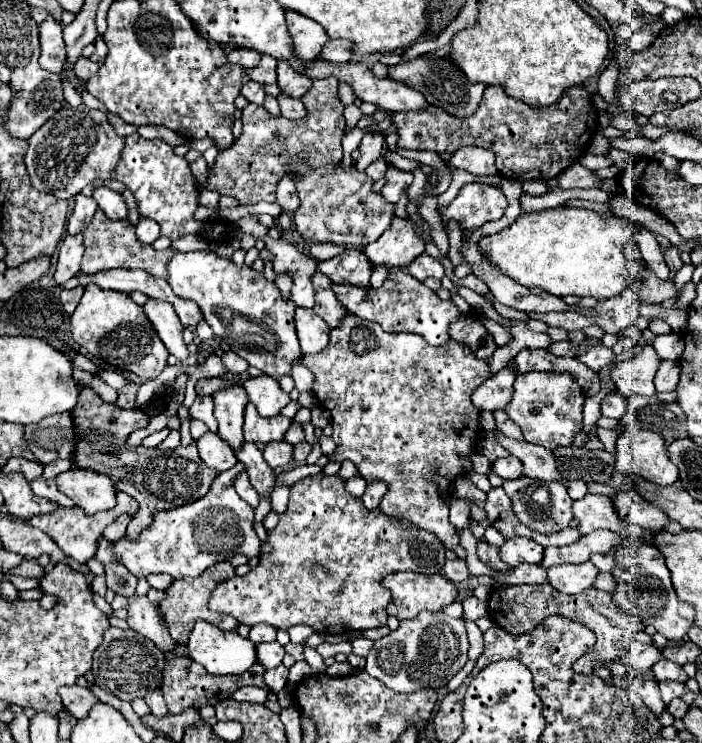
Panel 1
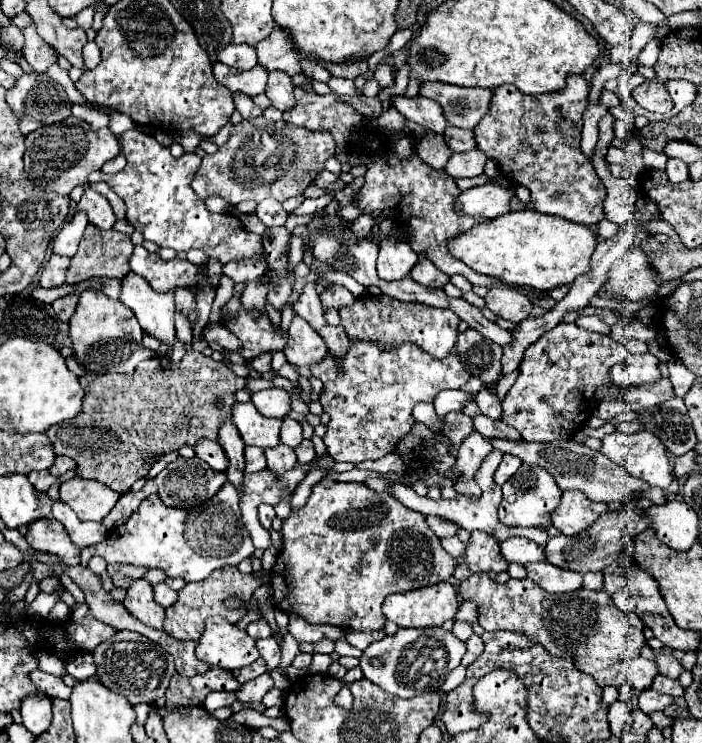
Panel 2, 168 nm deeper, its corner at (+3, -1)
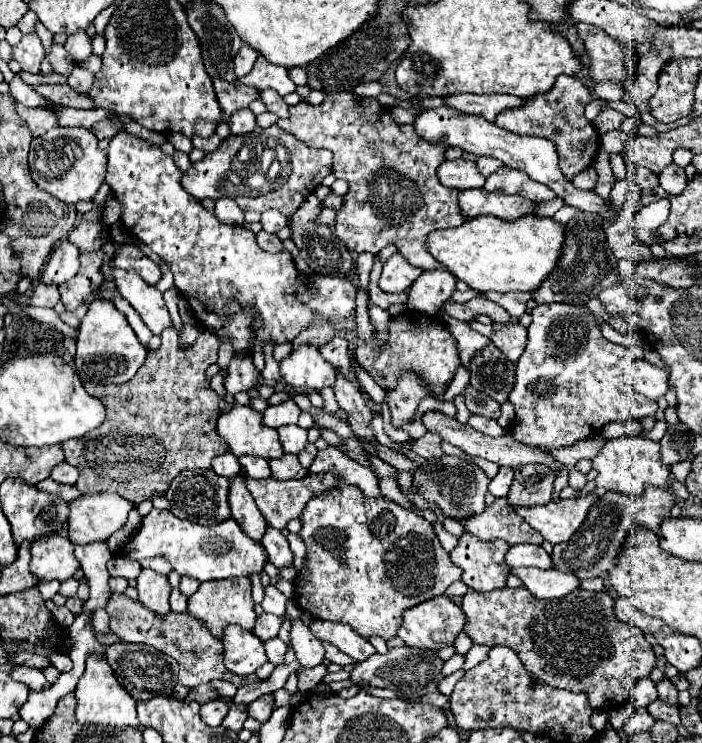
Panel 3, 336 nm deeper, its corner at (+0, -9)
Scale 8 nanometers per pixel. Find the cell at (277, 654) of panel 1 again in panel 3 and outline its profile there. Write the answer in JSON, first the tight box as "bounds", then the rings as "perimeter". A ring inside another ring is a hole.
{"bounds":[264,637,288,665],"perimeter":[[[276,637],[276,639],[266,641],[266,643],[264,643],[264,649],[266,649],[268,661],[270,661],[270,663],[274,663],[274,665],[280,665],[280,663],[284,661],[284,653],[286,653],[288,645]]]}

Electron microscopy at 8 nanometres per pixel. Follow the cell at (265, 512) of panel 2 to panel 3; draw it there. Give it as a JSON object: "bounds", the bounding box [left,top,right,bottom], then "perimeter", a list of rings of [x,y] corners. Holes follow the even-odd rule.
{"bounds":[260,525,292,569],"perimeter":[[[268,525],[268,529],[266,529],[266,533],[264,533],[264,537],[262,537],[260,543],[264,545],[264,549],[266,549],[272,565],[276,565],[278,569],[286,567],[286,565],[292,565],[292,551],[288,547],[286,537],[278,529],[274,529],[274,527]]]}

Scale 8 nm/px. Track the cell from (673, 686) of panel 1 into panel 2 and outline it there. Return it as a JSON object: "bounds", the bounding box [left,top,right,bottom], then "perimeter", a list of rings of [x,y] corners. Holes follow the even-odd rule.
{"bounds":[639,689,673,715],"perimeter":[[[645,689],[639,693],[639,709],[645,715],[651,715],[655,711],[663,711],[669,703],[673,703],[671,697],[661,695],[661,693],[653,693],[653,689]]]}

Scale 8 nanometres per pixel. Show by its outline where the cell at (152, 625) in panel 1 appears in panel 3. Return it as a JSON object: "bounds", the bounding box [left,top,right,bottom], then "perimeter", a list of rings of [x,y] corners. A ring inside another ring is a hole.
{"bounds":[136,569,172,617],"perimeter":[[[142,569],[136,583],[138,583],[136,589],[138,589],[138,595],[140,595],[138,601],[146,609],[156,613],[158,617],[166,617],[170,613],[168,597],[170,597],[170,591],[172,591],[166,577],[154,573],[152,569]]]}

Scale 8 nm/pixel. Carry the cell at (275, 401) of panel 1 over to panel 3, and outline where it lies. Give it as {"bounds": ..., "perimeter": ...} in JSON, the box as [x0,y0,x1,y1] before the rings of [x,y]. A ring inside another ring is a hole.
{"bounds":[264,399,300,429],"perimeter":[[[286,399],[286,401],[278,403],[278,405],[270,405],[264,411],[264,423],[268,427],[276,429],[276,427],[282,427],[282,425],[296,423],[298,415],[300,415],[300,407],[292,399]]]}

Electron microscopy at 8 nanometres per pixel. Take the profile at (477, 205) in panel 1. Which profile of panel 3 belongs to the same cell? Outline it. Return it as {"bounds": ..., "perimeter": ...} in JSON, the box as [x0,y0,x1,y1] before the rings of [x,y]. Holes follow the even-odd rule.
{"bounds":[460,189,534,221],"perimeter":[[[486,189],[460,191],[460,211],[466,219],[474,219],[480,215],[494,215],[502,221],[516,221],[518,217],[530,213],[532,207],[534,203],[520,195],[490,193]]]}

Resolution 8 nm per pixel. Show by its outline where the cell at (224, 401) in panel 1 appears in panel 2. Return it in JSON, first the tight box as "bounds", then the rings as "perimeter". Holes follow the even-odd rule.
{"bounds":[219,421,245,489],"perimeter":[[[231,421],[223,423],[221,431],[219,431],[219,443],[225,449],[225,455],[229,459],[229,469],[227,479],[229,483],[233,483],[237,489],[241,489],[243,483],[243,467],[245,467],[245,457],[243,457],[243,439],[239,437],[235,425]]]}

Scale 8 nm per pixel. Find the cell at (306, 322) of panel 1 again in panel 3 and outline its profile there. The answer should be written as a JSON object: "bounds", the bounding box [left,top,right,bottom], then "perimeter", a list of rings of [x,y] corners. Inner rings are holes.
{"bounds":[280,345,336,391],"perimeter":[[[300,345],[288,357],[284,357],[280,361],[280,373],[282,373],[282,379],[288,385],[292,385],[296,389],[302,389],[302,391],[320,391],[322,387],[332,387],[334,381],[336,381],[334,365],[328,363],[314,345]]]}

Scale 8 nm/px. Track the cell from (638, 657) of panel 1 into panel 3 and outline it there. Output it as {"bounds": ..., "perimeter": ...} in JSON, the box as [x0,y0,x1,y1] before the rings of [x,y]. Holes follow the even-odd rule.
{"bounds":[632,677,658,707],"perimeter":[[[644,677],[640,681],[636,681],[634,693],[632,693],[632,701],[636,707],[646,707],[650,705],[650,701],[654,701],[658,697],[656,693],[656,683],[650,677]]]}

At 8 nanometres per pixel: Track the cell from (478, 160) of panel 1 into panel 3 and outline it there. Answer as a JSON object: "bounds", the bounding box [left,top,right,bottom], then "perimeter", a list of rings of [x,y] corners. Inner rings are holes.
{"bounds":[438,159,486,189],"perimeter":[[[456,159],[456,161],[444,161],[444,165],[438,167],[438,179],[446,187],[456,189],[476,189],[482,187],[486,177],[478,171],[474,161]]]}

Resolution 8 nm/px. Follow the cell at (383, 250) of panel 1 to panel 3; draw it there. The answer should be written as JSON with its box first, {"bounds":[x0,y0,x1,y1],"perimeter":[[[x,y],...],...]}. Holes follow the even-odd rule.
{"bounds":[380,253,422,293],"perimeter":[[[394,253],[382,269],[380,275],[380,289],[386,293],[402,293],[406,291],[414,279],[418,279],[422,275],[422,269],[412,267],[400,253]]]}

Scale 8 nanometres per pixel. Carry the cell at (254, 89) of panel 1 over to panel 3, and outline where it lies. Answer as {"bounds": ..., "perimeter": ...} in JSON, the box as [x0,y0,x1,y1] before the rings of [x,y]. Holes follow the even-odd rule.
{"bounds":[228,109,256,135],"perimeter":[[[238,109],[228,123],[232,135],[246,135],[256,127],[256,115],[250,109]]]}

